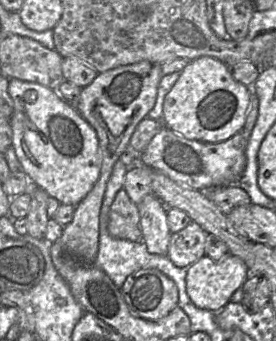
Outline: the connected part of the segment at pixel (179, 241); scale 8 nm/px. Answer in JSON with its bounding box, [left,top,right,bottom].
[167,222,208,268]

